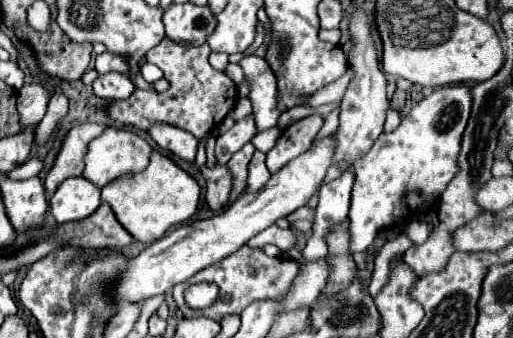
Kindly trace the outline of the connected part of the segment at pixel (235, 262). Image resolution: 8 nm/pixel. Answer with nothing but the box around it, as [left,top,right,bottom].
[173,246,297,320]

